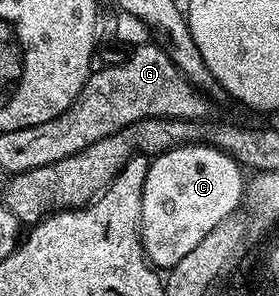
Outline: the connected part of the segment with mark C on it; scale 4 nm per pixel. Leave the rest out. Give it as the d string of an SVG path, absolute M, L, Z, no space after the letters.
M181 145L157 154L150 161L148 175L142 188L142 250L151 265L169 271L174 265L182 265L189 253L207 244L206 236L226 215L241 205L244 186L244 170L236 159L211 145Z

